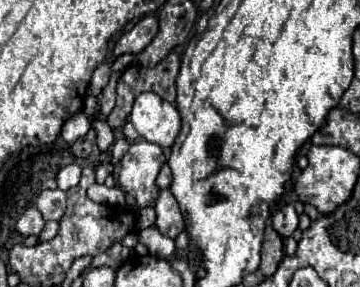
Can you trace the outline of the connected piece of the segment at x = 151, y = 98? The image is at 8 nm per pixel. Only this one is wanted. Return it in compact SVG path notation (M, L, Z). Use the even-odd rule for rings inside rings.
M139 93L129 119L143 139L161 147L171 147L181 129L177 107L161 99L157 93Z

